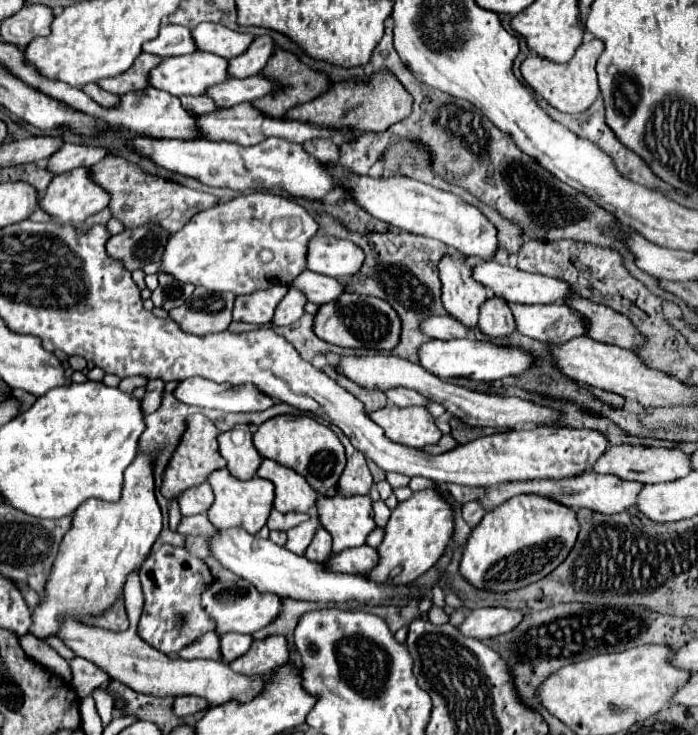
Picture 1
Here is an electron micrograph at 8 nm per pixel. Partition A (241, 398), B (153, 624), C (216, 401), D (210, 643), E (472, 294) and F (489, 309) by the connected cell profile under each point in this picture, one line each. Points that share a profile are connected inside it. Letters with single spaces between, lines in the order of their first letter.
A C
B
D
E
F

